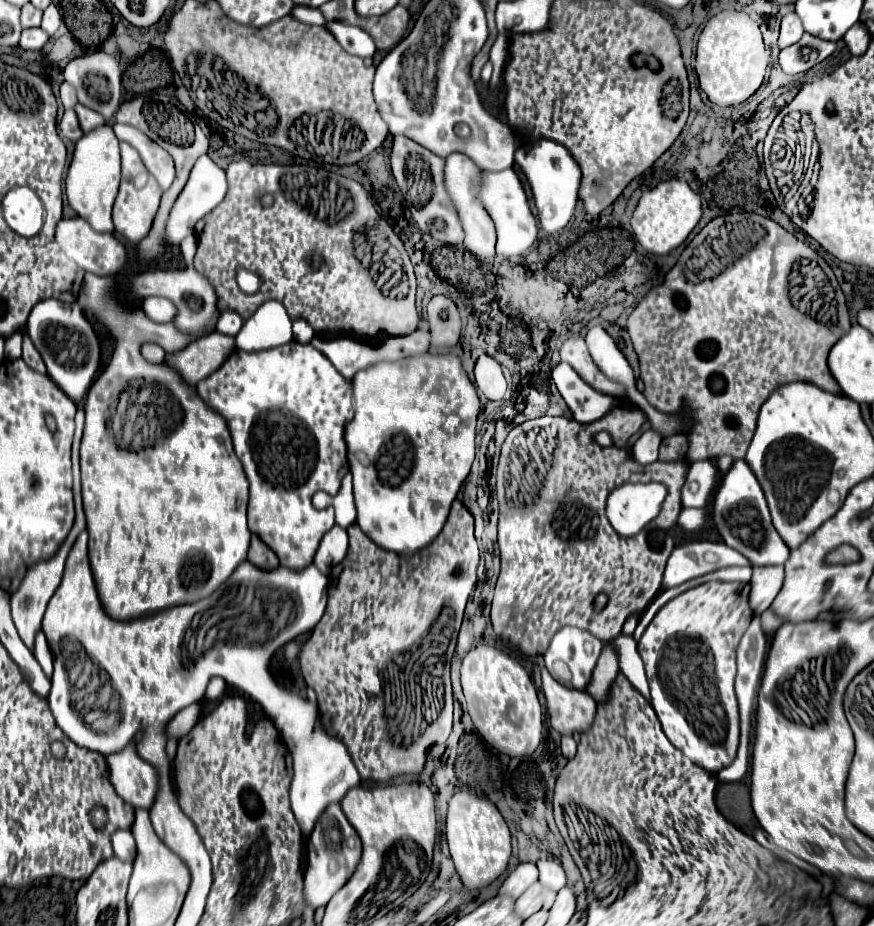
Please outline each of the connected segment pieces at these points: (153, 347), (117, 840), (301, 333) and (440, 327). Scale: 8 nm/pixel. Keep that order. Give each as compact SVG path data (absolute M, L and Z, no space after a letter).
M144 344L144 346L142 346L142 356L144 356L148 362L162 362L164 350L162 350L158 344Z
M114 832L112 834L112 846L114 846L114 856L122 858L124 862L132 862L136 854L136 844L132 832Z
M302 318L294 320L294 340L310 342L312 336L314 336L314 330L312 330L312 326L306 320L302 320Z
M434 296L428 302L428 324L434 348L452 348L458 344L462 322L456 304L446 296Z

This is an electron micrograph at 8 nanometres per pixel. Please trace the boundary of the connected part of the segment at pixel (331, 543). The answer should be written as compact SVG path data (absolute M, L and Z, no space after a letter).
M334 526L324 534L316 550L314 564L318 566L318 570L322 570L322 574L330 574L330 568L342 562L342 558L346 556L346 550L348 550L348 534L344 528Z

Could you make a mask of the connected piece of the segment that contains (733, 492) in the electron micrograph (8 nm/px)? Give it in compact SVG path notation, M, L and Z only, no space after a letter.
M736 460L730 468L730 472L722 478L722 484L714 496L714 524L718 532L722 534L724 542L744 554L752 566L784 566L790 558L790 548L776 532L764 492L744 460Z

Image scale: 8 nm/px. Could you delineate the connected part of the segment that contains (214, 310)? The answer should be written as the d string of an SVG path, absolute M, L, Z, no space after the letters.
M188 266L182 270L148 270L148 272L142 272L132 280L132 294L136 298L148 298L148 296L168 298L178 310L178 314L174 318L174 326L182 334L202 336L206 332L214 332L214 328L216 328L218 314L220 314L216 290L206 276L198 274L198 270L194 266Z

